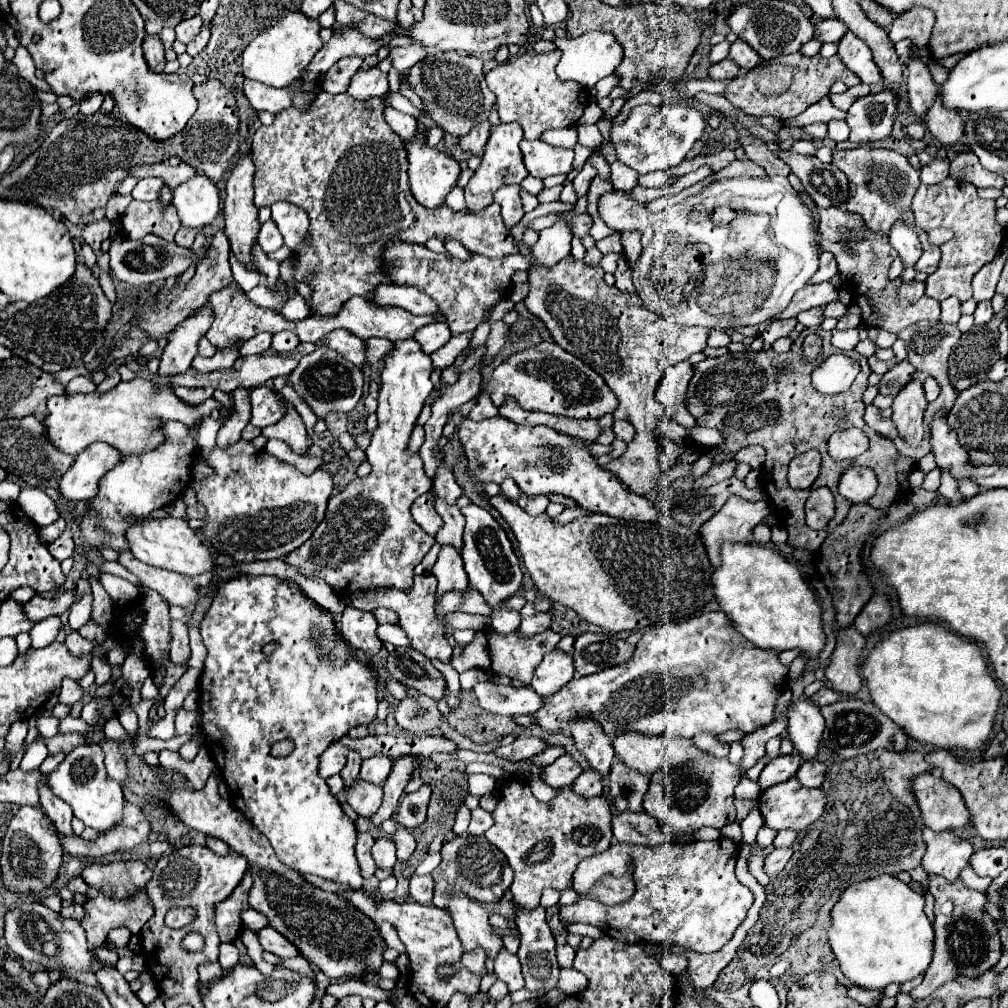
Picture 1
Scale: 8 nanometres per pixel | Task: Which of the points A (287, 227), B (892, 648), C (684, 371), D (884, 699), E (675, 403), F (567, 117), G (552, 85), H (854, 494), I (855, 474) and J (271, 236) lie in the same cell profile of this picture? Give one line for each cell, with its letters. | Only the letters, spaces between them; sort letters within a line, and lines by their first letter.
A
B D
C E
F G
H I
J

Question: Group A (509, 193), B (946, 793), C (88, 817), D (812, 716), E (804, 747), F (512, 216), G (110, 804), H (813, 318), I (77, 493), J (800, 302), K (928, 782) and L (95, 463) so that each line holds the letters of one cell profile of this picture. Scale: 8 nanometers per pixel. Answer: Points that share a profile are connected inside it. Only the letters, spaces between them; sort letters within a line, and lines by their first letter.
A F
B K
C G
D E
H
I L
J

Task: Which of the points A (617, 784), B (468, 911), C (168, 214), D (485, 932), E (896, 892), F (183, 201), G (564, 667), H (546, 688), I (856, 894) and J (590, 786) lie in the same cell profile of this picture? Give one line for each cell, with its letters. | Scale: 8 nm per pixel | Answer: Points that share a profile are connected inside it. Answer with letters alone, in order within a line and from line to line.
A
B D
C
E I
F
G H
J

